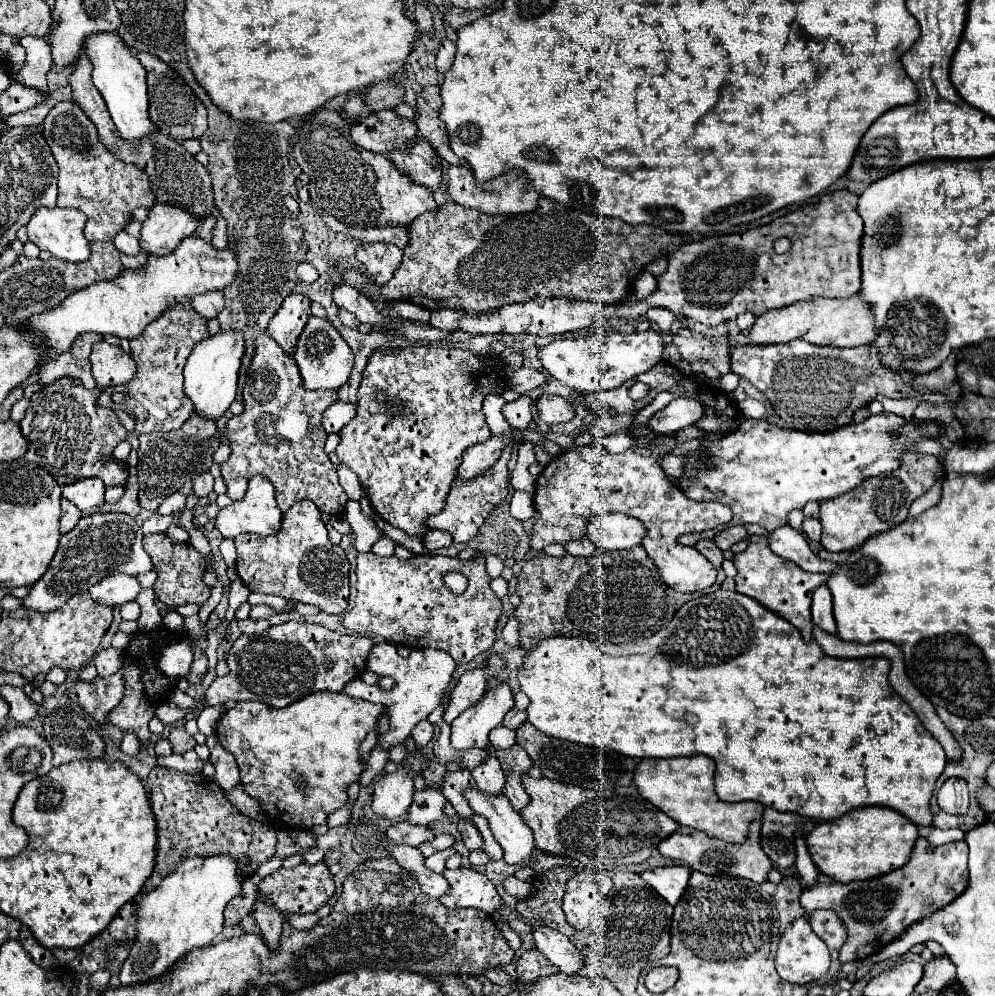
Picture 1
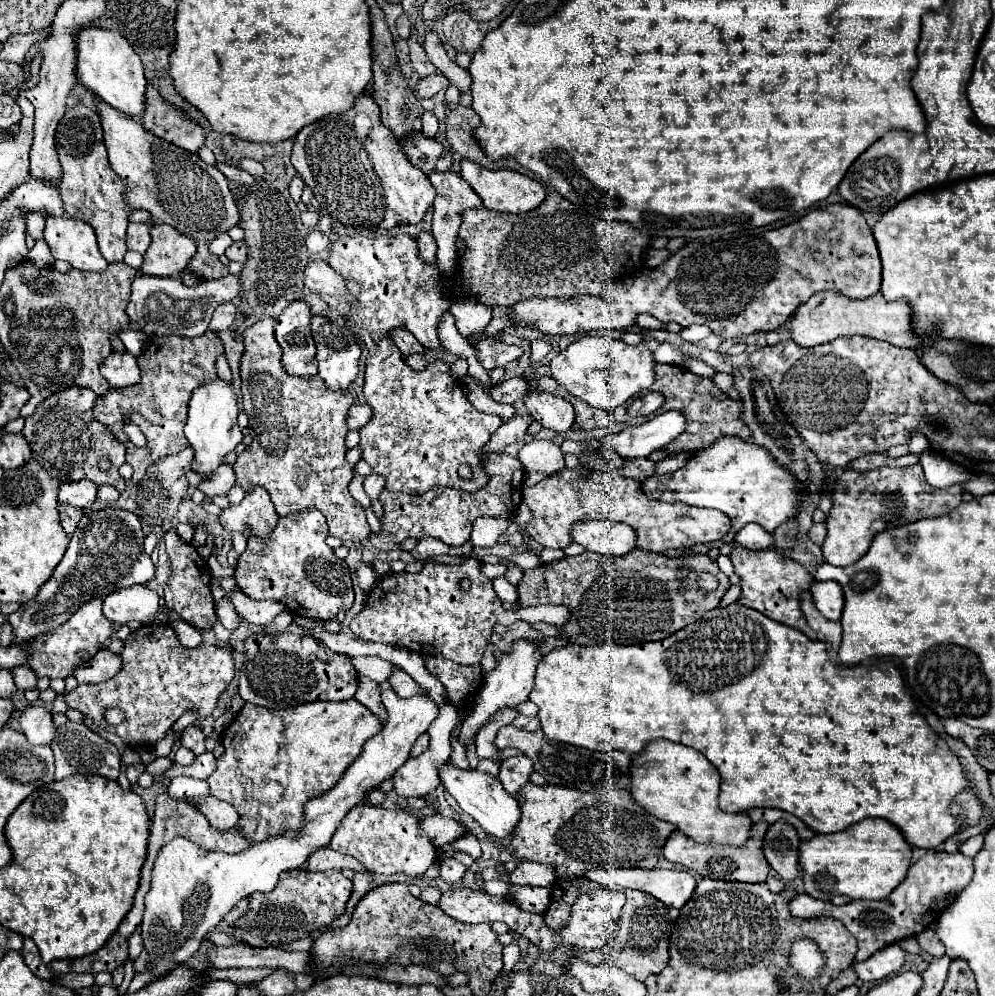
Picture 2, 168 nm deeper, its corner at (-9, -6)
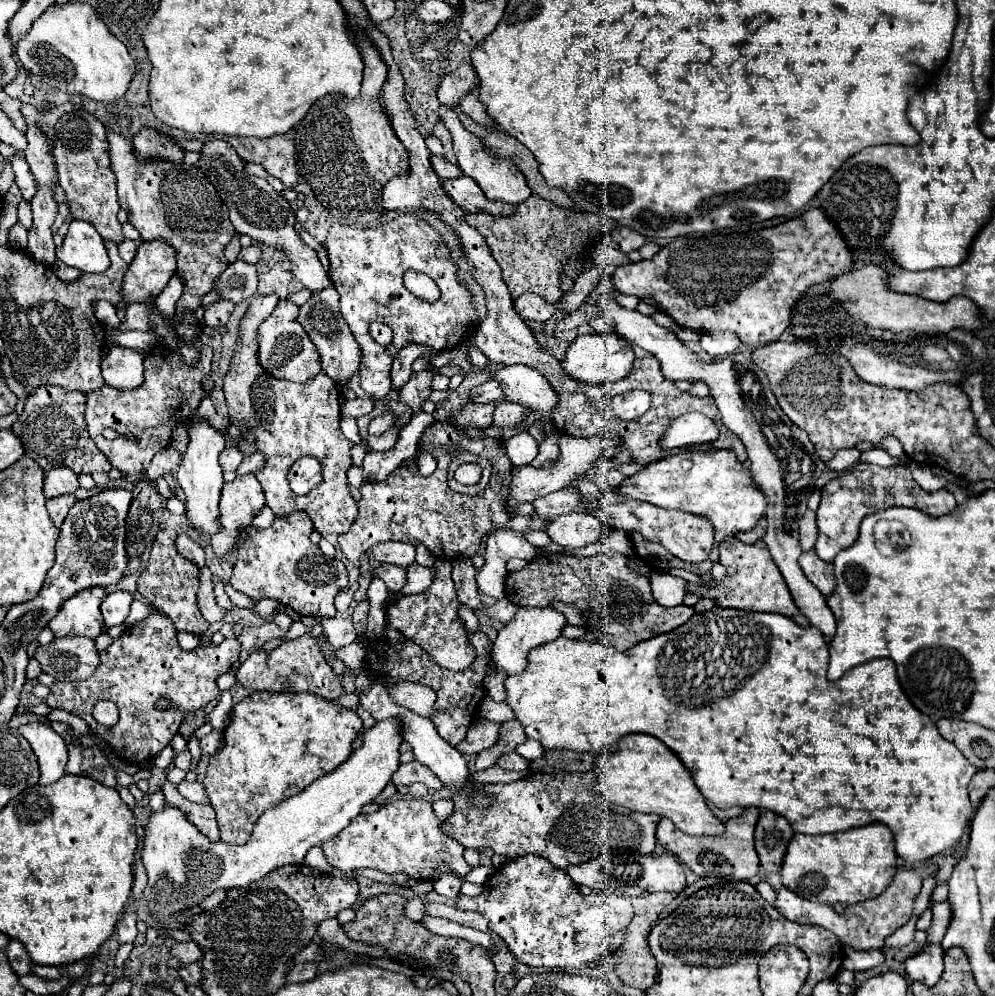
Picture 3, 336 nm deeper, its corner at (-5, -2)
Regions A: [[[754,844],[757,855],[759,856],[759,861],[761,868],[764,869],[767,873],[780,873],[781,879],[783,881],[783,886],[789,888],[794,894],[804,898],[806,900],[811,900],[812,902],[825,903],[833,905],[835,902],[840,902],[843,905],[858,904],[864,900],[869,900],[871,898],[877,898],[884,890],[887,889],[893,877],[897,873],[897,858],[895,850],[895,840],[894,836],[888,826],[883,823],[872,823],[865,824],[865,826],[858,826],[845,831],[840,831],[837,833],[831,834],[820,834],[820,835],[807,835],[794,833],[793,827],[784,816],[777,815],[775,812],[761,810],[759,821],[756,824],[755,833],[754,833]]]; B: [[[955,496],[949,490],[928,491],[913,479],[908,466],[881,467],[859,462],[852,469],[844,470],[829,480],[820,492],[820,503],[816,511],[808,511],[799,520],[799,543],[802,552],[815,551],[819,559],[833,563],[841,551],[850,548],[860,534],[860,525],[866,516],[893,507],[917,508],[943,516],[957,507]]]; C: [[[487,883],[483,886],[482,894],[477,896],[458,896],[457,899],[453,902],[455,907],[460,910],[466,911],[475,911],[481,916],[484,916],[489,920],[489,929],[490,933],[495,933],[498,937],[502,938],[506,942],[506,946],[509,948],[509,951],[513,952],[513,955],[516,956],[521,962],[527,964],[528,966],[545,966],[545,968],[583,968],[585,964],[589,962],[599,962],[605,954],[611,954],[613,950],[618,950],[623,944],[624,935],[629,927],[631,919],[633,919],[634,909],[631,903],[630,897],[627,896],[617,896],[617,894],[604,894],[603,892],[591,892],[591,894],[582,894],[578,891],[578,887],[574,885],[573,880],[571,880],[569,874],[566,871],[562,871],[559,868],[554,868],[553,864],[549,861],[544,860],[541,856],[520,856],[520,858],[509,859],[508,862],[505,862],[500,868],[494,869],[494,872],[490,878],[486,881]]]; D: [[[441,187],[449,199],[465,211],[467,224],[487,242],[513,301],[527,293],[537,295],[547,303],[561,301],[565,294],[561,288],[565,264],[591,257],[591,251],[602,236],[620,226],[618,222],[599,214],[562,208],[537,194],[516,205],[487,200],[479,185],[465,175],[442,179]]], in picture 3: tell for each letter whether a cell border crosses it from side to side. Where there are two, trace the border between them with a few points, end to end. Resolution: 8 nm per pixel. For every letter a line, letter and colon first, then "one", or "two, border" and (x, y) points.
A: two, border (794, 833), (786, 848), (780, 872)
B: two, border (816, 511), (817, 536), (814, 550)
C: one
D: two, border (515, 205), (512, 212), (506, 215), (494, 215), (485, 212), (466, 213)

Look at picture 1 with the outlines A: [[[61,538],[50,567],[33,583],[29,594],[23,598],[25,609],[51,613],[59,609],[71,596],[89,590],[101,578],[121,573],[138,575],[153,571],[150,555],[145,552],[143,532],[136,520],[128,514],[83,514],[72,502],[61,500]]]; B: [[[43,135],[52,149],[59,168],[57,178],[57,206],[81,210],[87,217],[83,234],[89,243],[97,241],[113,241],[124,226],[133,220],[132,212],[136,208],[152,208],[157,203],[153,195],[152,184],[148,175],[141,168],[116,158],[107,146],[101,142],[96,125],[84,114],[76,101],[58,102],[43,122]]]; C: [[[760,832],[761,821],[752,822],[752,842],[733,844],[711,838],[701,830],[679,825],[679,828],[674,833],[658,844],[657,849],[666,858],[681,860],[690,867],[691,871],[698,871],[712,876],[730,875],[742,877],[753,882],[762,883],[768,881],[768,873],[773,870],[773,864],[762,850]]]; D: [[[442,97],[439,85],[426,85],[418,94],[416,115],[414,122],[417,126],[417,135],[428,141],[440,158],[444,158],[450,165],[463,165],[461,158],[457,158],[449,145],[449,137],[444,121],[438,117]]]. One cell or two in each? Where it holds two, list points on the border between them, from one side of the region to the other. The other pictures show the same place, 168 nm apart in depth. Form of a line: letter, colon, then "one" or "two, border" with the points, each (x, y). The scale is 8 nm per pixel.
A: two, border (84, 514), (69, 532), (61, 535)
B: one
C: one
D: one

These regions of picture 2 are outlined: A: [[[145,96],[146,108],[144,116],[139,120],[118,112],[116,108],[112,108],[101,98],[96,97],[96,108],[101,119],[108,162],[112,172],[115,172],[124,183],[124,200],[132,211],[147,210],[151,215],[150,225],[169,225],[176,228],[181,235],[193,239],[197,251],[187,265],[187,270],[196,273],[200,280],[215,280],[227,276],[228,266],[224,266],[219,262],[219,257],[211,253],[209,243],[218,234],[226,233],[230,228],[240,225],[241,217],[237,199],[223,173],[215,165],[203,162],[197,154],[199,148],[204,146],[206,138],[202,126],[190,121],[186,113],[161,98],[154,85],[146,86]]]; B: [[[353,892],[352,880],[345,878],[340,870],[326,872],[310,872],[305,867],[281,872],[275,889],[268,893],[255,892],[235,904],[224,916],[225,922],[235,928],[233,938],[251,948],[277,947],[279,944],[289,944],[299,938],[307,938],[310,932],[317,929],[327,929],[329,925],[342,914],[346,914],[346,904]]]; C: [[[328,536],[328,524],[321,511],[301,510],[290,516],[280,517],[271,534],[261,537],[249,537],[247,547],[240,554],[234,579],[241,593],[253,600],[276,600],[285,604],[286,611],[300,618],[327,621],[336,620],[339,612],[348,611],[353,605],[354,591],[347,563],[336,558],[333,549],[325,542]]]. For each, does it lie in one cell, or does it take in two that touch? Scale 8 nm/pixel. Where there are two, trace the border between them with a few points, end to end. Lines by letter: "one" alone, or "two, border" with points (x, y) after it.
A: two, border (140, 120), (146, 131), (196, 153)
B: two, border (248, 897), (246, 913), (231, 924)
C: one

